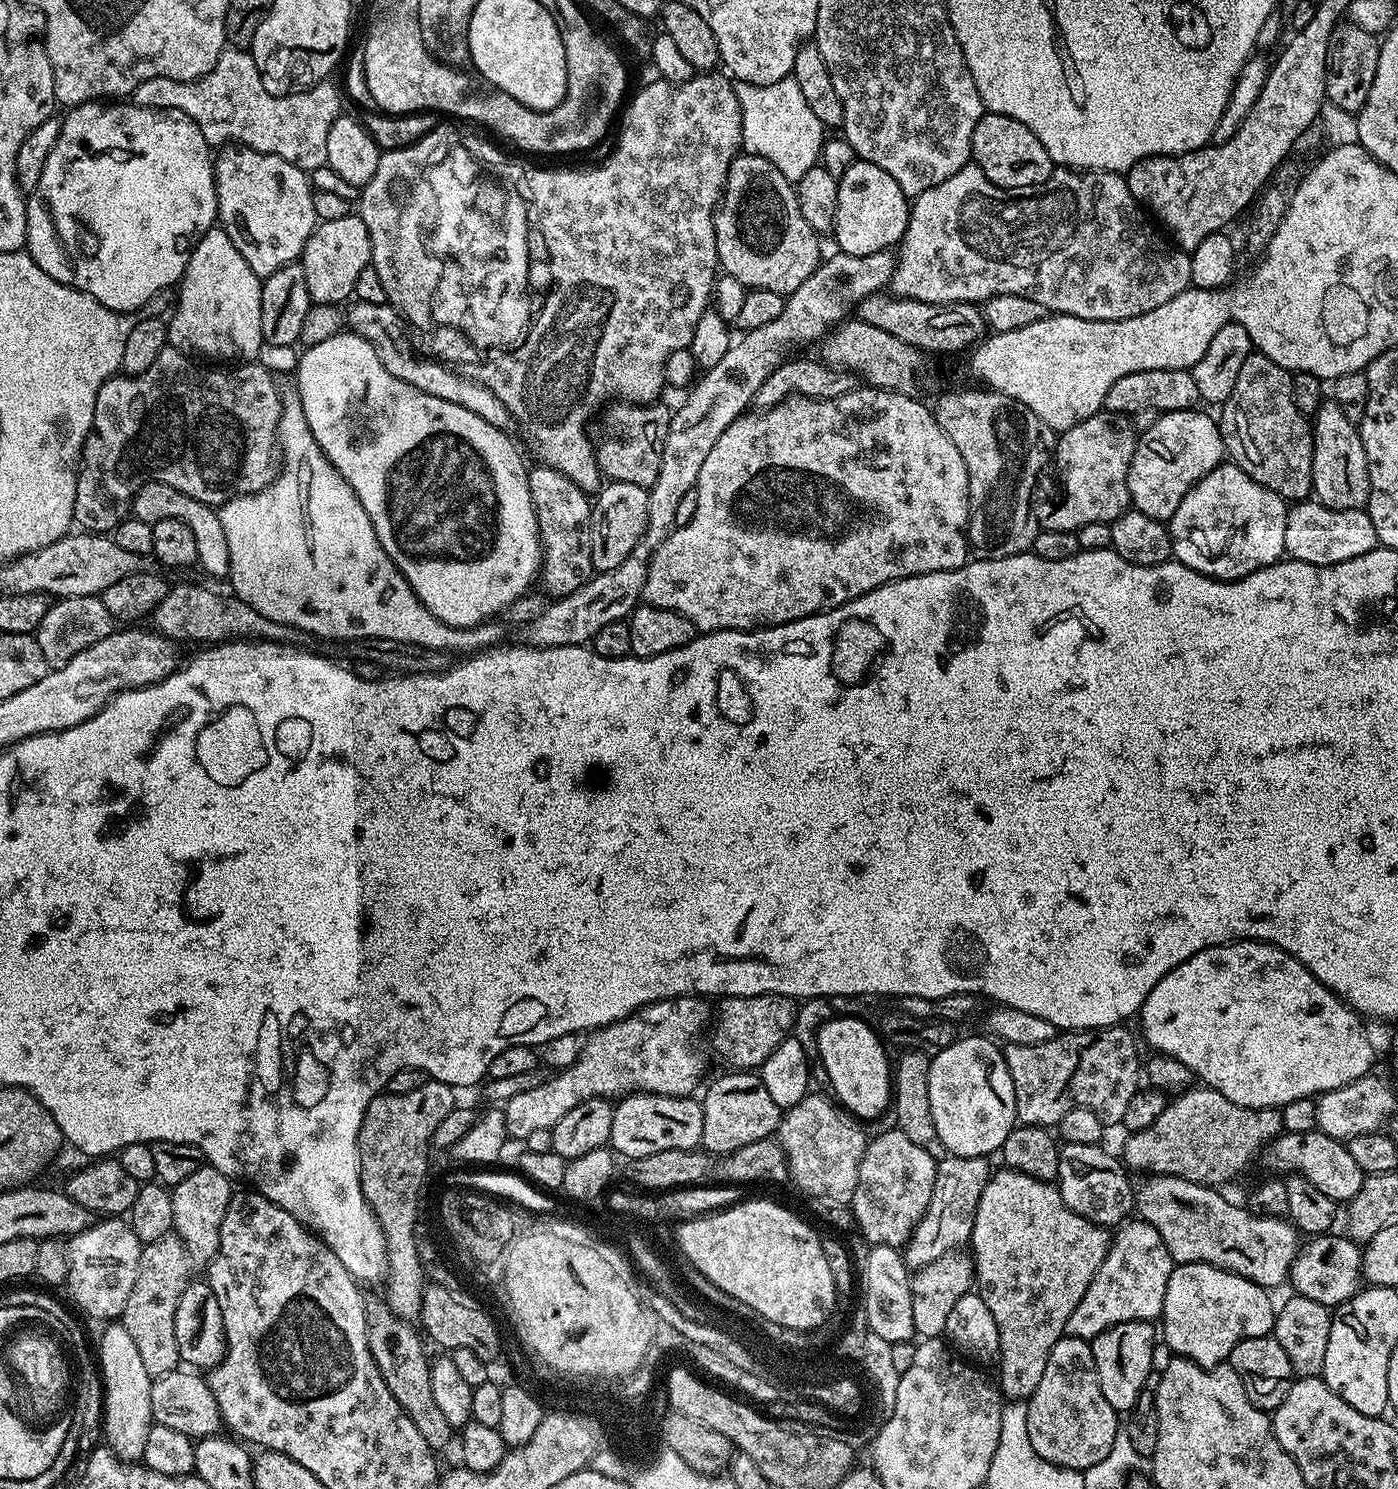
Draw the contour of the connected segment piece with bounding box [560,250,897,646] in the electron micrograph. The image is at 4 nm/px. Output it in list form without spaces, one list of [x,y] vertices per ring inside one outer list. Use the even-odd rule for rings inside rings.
[[[837,251],[835,255],[829,260],[827,257],[816,272],[810,274],[810,278],[806,278],[806,282],[802,282],[802,286],[798,286],[798,290],[794,290],[785,299],[782,314],[778,314],[774,322],[766,322],[766,326],[758,326],[753,332],[744,332],[741,340],[737,339],[726,350],[722,362],[707,369],[691,385],[686,394],[689,395],[681,406],[675,407],[668,427],[666,445],[663,446],[662,464],[648,491],[646,530],[630,558],[626,558],[625,562],[612,570],[595,573],[571,592],[574,596],[580,596],[580,636],[572,632],[572,640],[560,640],[562,645],[582,646],[589,643],[603,626],[625,619],[637,607],[644,592],[648,563],[657,546],[675,528],[679,501],[684,494],[695,489],[702,463],[718,438],[737,417],[749,409],[747,406],[753,403],[758,386],[766,382],[774,362],[781,359],[780,351],[784,347],[790,347],[792,343],[804,344],[807,340],[816,339],[819,341],[833,325],[845,319],[844,311],[851,304],[852,307],[859,305],[865,296],[889,287],[897,262],[897,257],[891,251],[865,256]],[[588,592],[592,592],[592,604],[588,604],[588,612],[584,612],[584,596],[588,596]]]

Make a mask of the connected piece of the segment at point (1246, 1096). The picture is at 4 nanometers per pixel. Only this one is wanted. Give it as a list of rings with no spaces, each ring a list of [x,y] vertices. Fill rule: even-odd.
[[[1259,940],[1216,944],[1186,958],[1150,990],[1138,1013],[1139,1020],[1150,1049],[1184,1063],[1193,1077],[1201,1076],[1207,1087],[1247,1108],[1280,1110],[1295,1100],[1316,1098],[1352,1084],[1373,1071],[1372,1059],[1376,1056],[1364,1029],[1365,1021],[1355,1008],[1314,978],[1312,971],[1289,952]]]

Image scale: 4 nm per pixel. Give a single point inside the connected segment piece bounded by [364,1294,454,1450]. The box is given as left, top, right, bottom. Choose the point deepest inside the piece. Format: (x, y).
(398, 1352)

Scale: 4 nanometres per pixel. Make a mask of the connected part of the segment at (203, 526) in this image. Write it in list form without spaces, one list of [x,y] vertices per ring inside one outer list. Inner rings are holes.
[[[151,483],[142,485],[132,500],[130,512],[135,519],[151,525],[157,524],[161,516],[171,516],[186,522],[186,526],[190,526],[190,530],[194,530],[196,558],[199,567],[204,567],[212,576],[218,575],[219,572],[222,574],[228,572],[230,546],[226,544],[226,530],[222,528],[220,513],[213,505],[192,500],[186,494],[174,490],[174,486]]]

